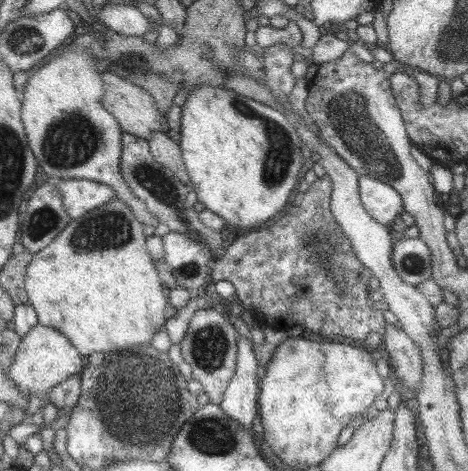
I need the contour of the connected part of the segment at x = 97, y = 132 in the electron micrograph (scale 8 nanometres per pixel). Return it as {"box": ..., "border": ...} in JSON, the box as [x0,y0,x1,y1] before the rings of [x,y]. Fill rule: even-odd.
{"box":[19,49,158,227],"border":[[[66,49],[66,51],[63,51],[61,55],[55,57],[54,59],[51,59],[49,63],[41,64],[41,67],[39,67],[39,69],[37,69],[35,73],[31,73],[31,75],[28,75],[27,83],[25,83],[22,94],[19,96],[21,101],[20,121],[22,129],[26,135],[28,148],[34,155],[37,165],[39,165],[39,169],[43,167],[43,173],[45,173],[45,175],[48,175],[50,177],[50,180],[58,181],[62,179],[82,179],[107,185],[109,186],[109,189],[113,189],[113,191],[115,191],[115,198],[129,207],[131,213],[133,213],[133,217],[135,217],[135,219],[137,219],[137,221],[139,221],[141,225],[151,225],[155,227],[158,224],[157,218],[154,218],[153,215],[147,212],[147,210],[145,209],[145,203],[143,203],[143,201],[137,199],[137,197],[133,196],[133,194],[129,192],[129,186],[125,184],[124,178],[121,177],[118,163],[119,157],[121,155],[120,151],[122,130],[118,127],[118,124],[113,118],[113,115],[110,115],[107,111],[105,111],[105,109],[102,109],[100,105],[101,95],[103,95],[103,82],[101,81],[100,73],[95,70],[95,62],[98,58],[99,57],[91,57],[90,51],[88,51],[87,49]]]}

